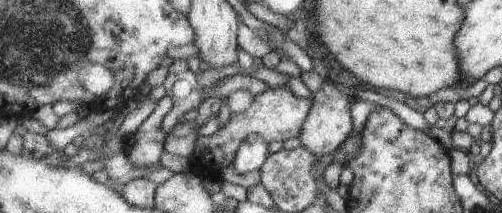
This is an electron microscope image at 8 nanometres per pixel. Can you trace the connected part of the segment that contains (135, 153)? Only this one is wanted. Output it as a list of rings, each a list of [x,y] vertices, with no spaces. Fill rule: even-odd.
[[[165,95],[159,104],[157,110],[148,117],[145,124],[138,129],[136,145],[130,152],[130,159],[142,167],[154,167],[158,165],[167,146],[168,132],[164,129],[163,122],[175,107],[175,101]]]

